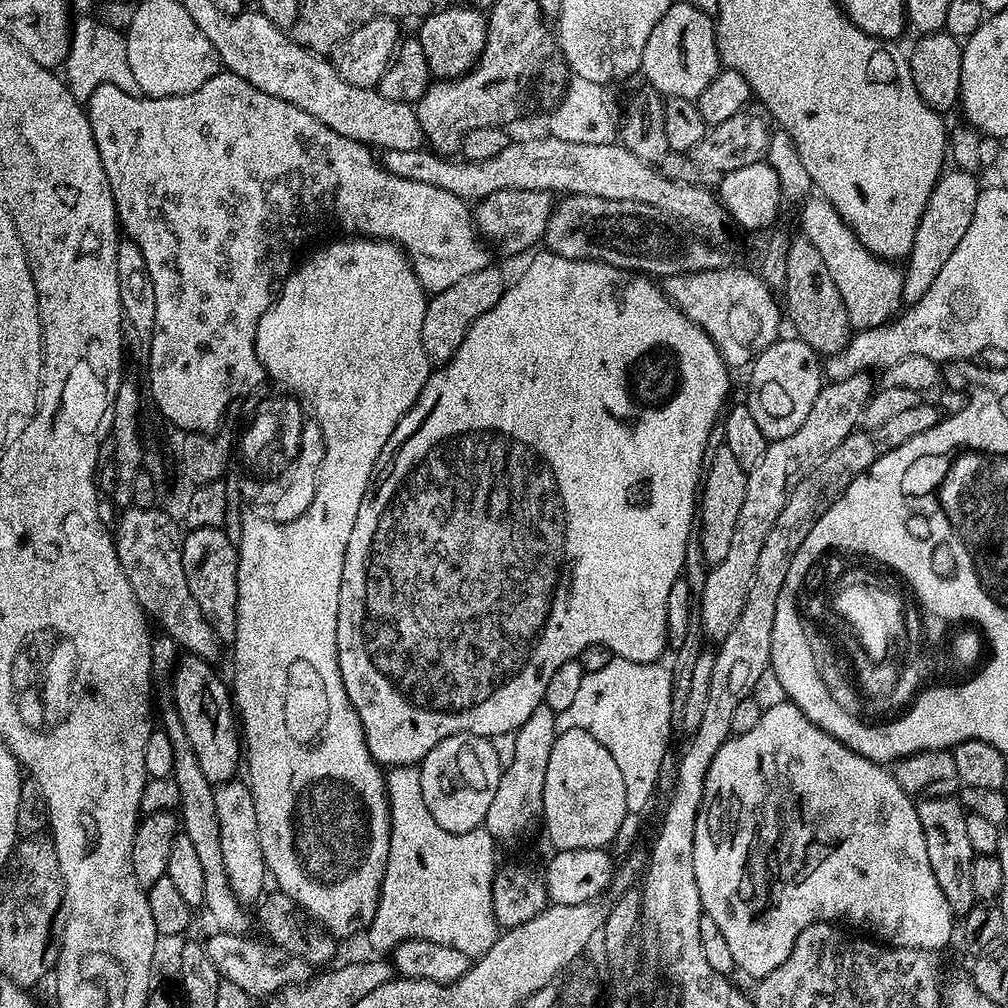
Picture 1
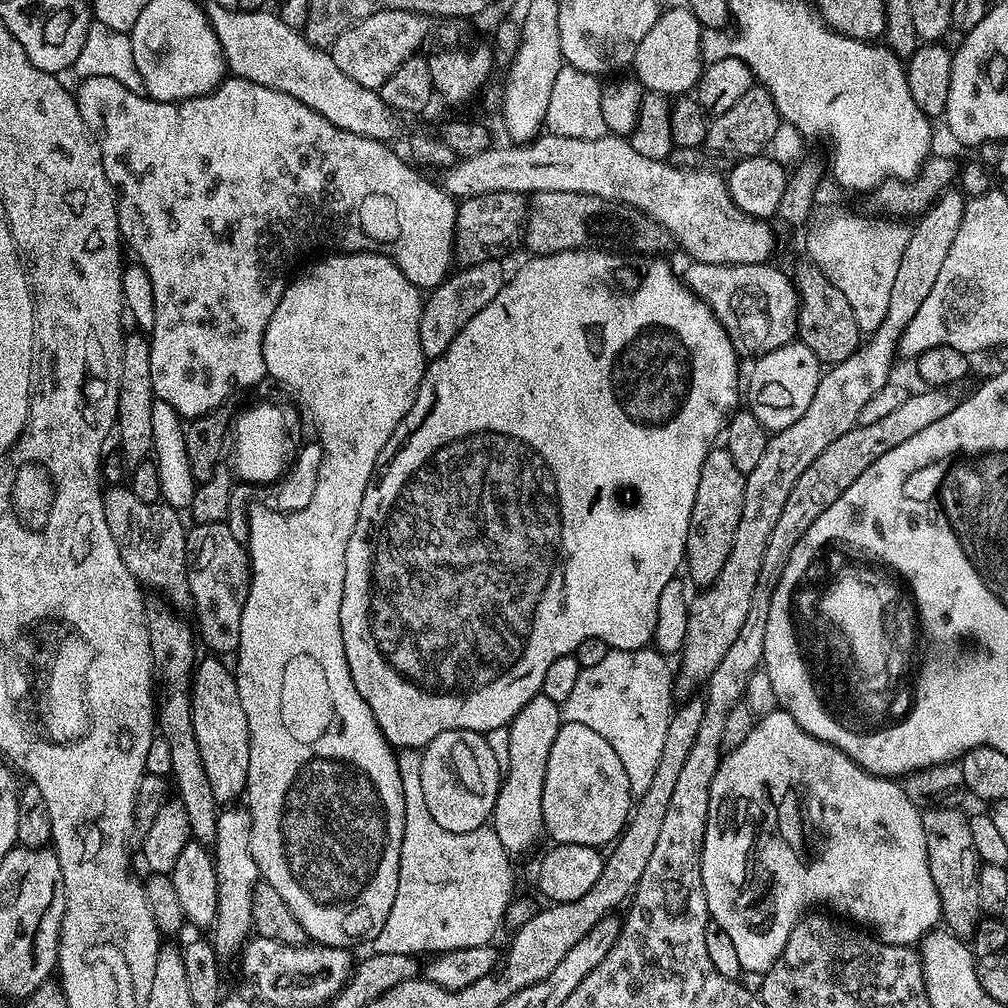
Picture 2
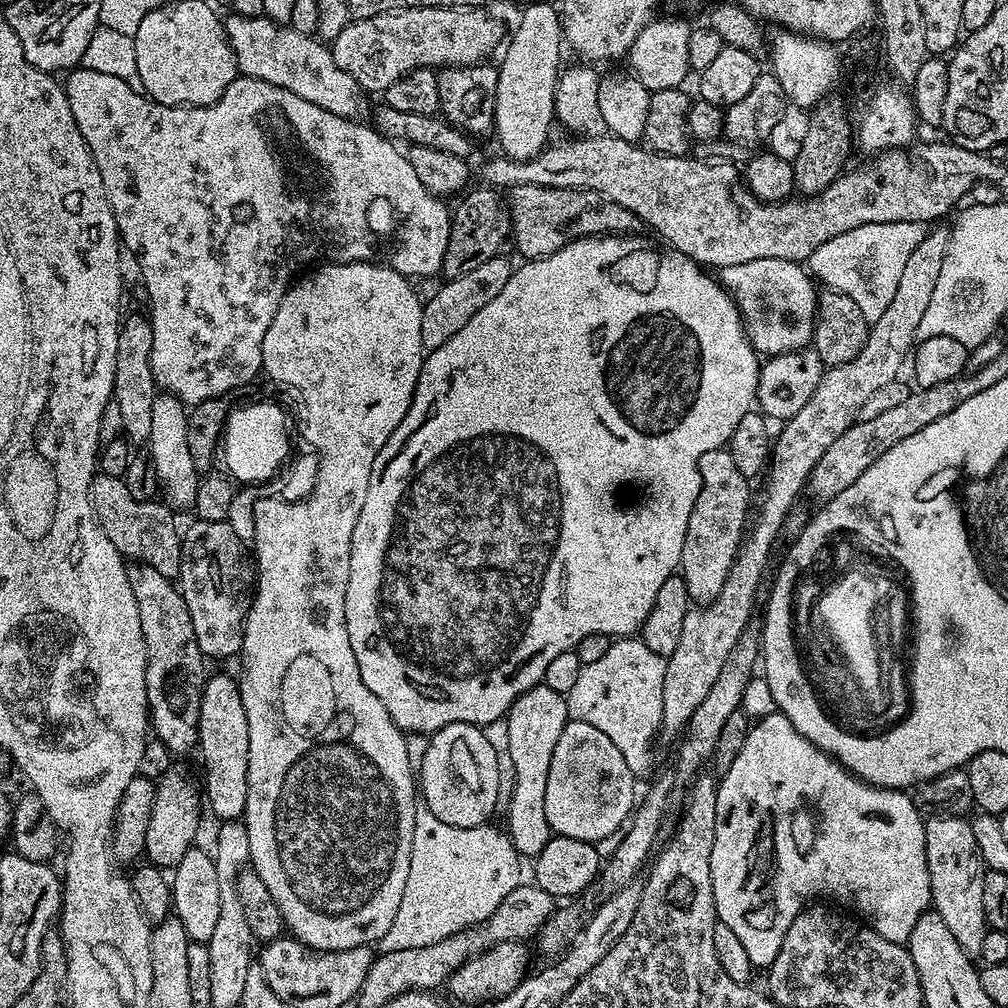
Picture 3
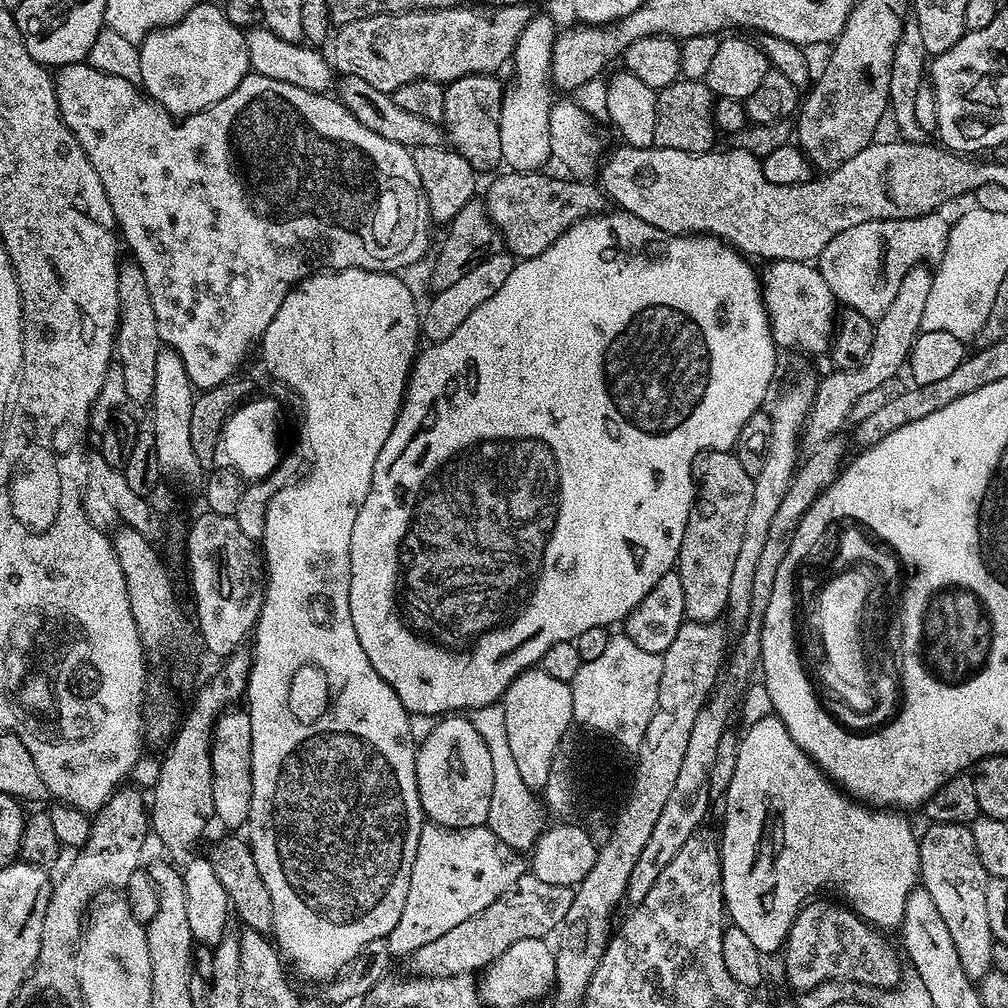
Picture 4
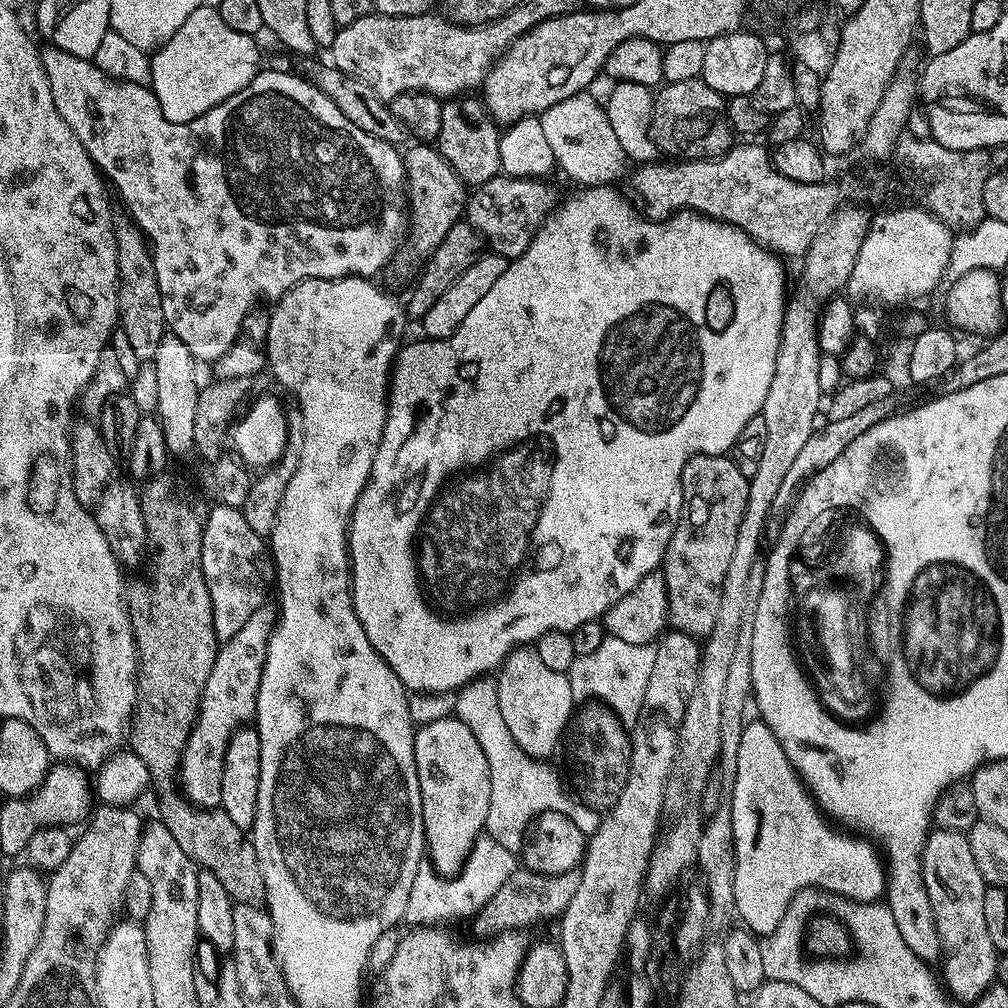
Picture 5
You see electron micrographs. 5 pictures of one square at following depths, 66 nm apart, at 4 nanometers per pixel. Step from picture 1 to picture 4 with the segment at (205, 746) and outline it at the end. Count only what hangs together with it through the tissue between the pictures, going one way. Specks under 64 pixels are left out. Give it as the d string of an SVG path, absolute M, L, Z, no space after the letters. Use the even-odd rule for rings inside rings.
M232 706L220 713L212 728L210 751L215 819L220 819L228 830L243 829L248 823L252 793L252 735L250 718L243 707Z

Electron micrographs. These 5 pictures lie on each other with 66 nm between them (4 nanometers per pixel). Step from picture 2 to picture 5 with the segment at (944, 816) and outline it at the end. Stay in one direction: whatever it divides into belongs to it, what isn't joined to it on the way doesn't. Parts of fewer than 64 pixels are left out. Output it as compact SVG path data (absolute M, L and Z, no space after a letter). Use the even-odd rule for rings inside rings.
M941 828L929 831L920 863L926 894L930 894L936 934L940 939L938 965L944 975L943 987L947 995L956 1000L977 1000L996 980L998 953L986 931L986 918L982 915L986 885L982 874L978 874L978 866L974 866L967 835Z

